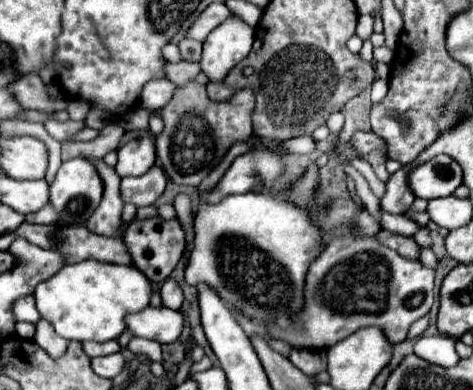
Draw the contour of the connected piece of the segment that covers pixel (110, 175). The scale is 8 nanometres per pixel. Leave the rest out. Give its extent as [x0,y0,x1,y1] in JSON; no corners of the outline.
[86,157,122,235]

